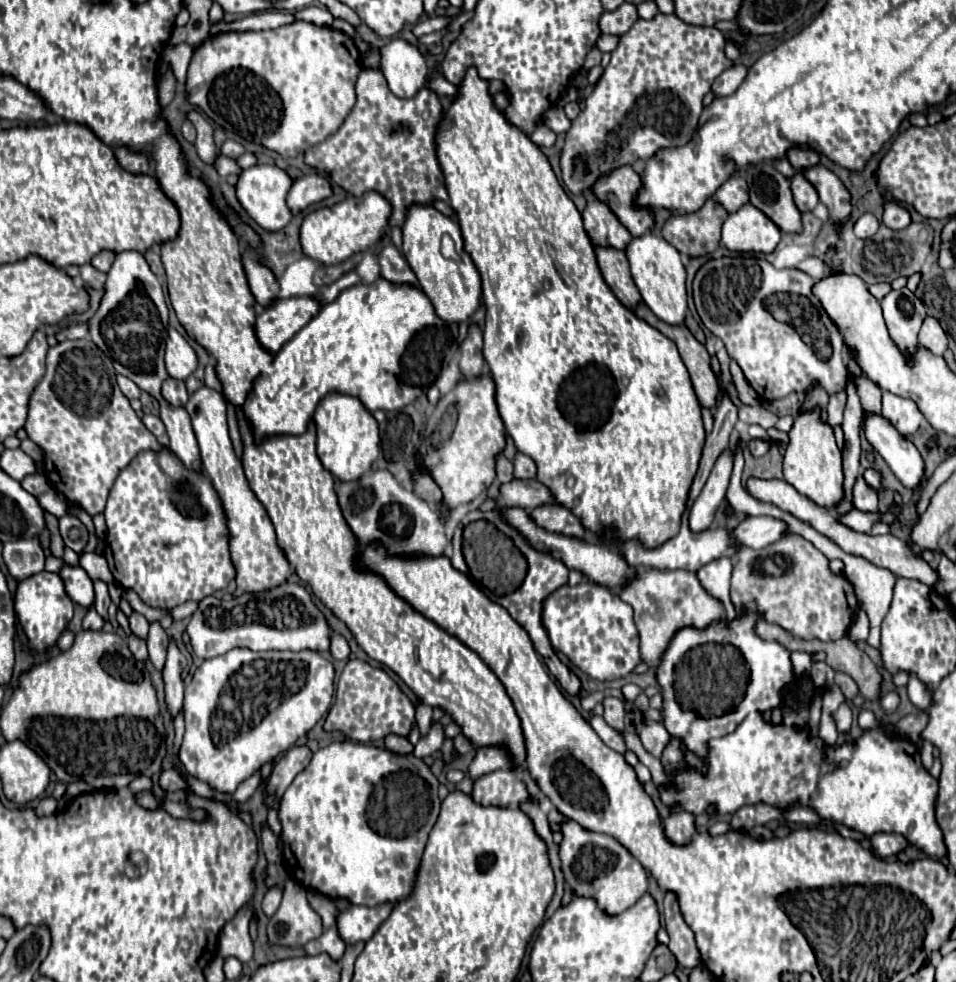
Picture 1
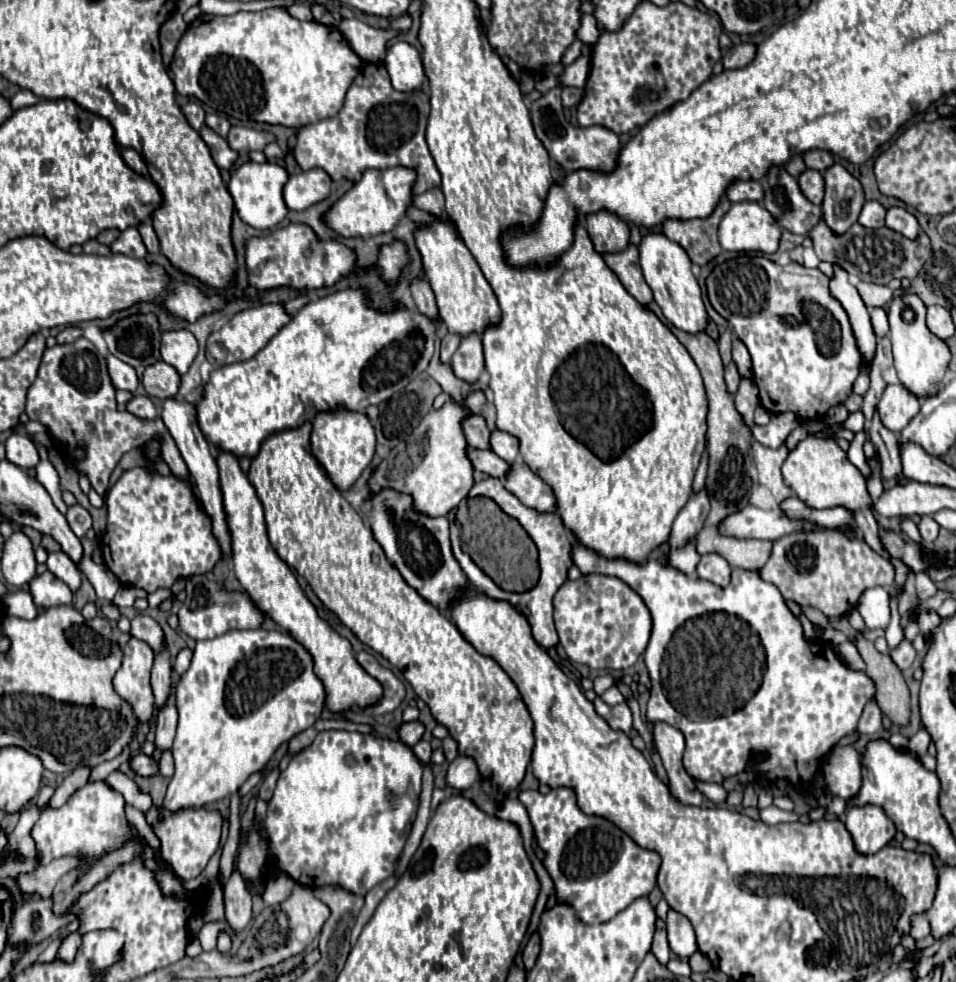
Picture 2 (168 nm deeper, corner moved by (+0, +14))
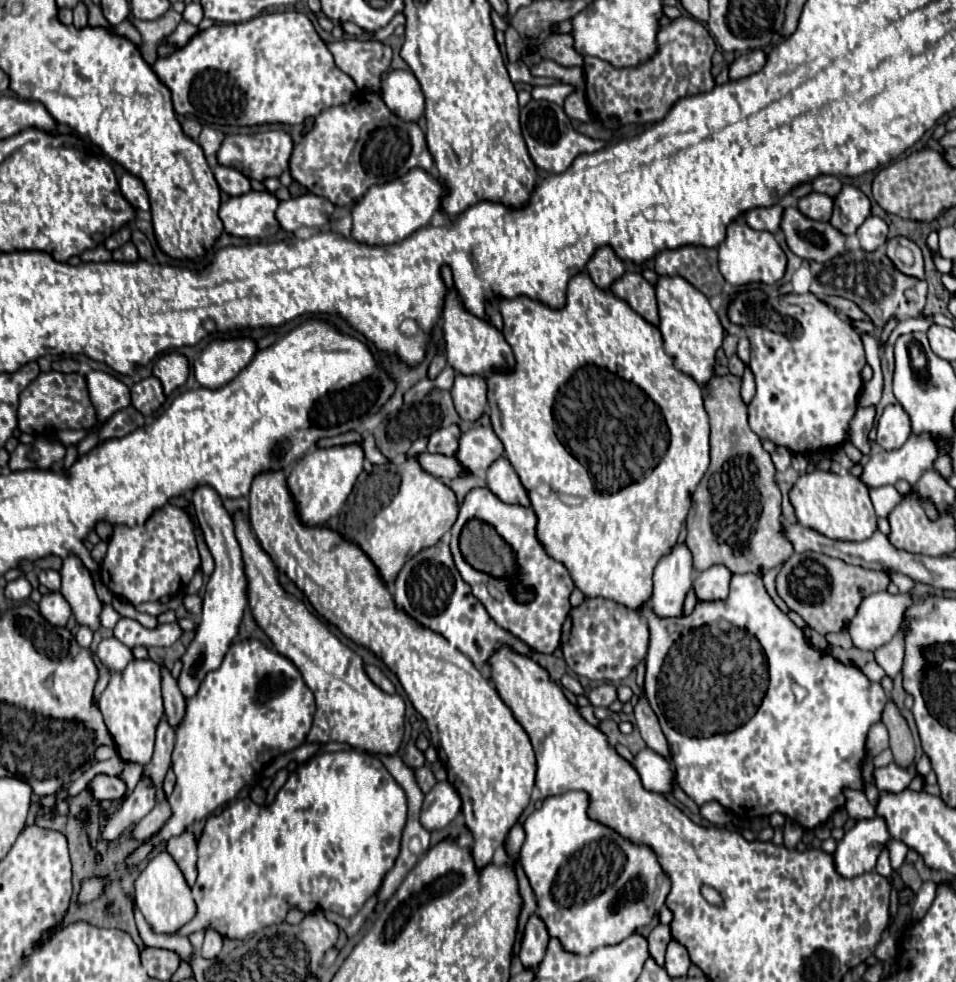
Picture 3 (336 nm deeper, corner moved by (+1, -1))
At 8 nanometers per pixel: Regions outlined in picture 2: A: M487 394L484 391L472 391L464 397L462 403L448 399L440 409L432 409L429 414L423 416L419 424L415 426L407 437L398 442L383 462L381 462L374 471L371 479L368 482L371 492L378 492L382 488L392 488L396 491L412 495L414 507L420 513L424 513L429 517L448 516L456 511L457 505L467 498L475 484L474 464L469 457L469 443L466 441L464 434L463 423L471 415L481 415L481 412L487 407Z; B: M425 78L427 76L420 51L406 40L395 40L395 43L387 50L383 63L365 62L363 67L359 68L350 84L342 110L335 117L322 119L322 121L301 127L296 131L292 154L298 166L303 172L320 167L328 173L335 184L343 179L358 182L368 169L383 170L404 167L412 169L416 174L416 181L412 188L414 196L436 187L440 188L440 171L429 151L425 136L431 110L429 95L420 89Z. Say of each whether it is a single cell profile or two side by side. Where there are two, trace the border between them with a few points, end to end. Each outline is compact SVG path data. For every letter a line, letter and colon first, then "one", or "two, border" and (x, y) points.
A: one
B: two, border (383, 63), (383, 67), (387, 71), (391, 85), (394, 88), (402, 91), (420, 90)

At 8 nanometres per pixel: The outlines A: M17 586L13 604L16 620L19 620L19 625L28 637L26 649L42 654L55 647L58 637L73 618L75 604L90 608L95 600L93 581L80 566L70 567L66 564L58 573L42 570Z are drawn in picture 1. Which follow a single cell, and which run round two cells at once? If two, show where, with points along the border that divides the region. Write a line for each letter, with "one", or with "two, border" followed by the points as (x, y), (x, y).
A: two, border (58, 573), (63, 583), (64, 592), (75, 603)

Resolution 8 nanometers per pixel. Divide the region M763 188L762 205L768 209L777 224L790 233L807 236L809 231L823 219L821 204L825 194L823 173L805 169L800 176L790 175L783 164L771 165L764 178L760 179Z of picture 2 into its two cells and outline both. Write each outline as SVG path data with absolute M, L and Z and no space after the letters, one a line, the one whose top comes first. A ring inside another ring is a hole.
M783 164L771 165L765 177L760 179L760 183L763 188L762 205L768 209L781 228L795 235L807 236L809 231L823 219L821 206L814 205L802 194L797 177L790 175Z
M807 168L798 176L797 180L802 194L804 194L814 205L821 206L825 194L823 173Z

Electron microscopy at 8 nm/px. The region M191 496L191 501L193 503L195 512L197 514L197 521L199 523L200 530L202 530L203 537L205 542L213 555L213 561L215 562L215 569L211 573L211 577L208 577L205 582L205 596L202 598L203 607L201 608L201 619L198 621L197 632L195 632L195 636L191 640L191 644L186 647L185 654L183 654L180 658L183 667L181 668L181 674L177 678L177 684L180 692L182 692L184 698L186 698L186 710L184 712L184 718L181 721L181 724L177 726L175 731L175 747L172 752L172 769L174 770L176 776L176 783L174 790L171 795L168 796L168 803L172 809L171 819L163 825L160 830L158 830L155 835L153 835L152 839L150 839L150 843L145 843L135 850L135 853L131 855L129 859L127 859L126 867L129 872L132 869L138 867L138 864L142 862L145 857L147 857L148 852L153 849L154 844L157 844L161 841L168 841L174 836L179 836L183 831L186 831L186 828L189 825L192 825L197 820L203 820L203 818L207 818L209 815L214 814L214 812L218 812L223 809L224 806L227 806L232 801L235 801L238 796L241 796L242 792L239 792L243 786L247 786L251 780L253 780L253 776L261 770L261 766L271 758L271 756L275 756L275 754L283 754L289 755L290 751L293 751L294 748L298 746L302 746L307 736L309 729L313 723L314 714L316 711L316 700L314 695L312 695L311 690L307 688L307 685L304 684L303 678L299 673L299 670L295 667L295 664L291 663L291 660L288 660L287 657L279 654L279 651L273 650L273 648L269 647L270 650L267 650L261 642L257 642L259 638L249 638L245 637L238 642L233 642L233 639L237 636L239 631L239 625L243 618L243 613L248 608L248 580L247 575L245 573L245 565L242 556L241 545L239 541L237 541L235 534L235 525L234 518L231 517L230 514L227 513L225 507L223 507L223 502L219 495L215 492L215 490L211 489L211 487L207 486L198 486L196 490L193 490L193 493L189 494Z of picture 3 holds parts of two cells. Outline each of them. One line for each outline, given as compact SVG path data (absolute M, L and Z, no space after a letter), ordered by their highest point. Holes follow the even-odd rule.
M198 486L189 494L197 514L197 521L205 542L213 555L215 569L205 582L205 596L202 598L201 619L197 632L180 658L183 667L177 678L177 684L186 700L195 697L200 684L208 672L219 668L233 639L237 636L243 613L248 608L248 580L242 556L241 545L235 534L234 518L227 513L223 502L215 490L207 486Z
M245 637L232 643L219 668L214 672L208 672L196 696L186 700L184 718L174 729L172 769L176 776L176 783L172 794L167 799L172 809L171 819L153 835L150 843L137 848L127 859L126 867L129 872L138 867L138 864L147 857L154 844L181 835L195 821L203 820L235 801L242 794L239 790L253 780L253 776L261 770L261 766L271 756L283 752L289 755L294 748L303 745L316 711L314 695L304 684L295 664L279 654L279 651L271 647L267 650L261 642L257 642L258 639Z

